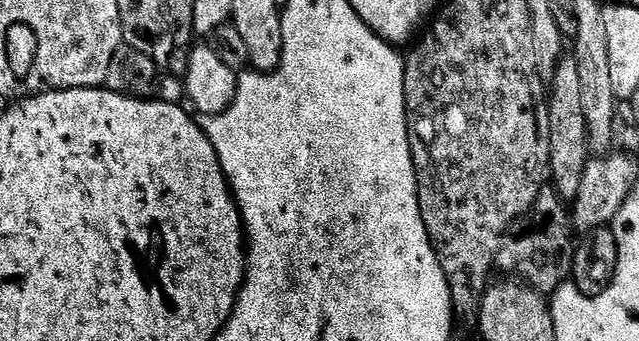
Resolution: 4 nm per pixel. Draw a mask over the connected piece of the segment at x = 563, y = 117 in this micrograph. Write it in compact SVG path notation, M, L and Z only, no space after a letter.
M572 57L558 60L554 78L548 83L548 133L550 134L550 174L549 182L559 199L573 201L580 191L580 177L592 155L592 148L586 138L584 109L580 109L580 76L576 70L576 61Z

